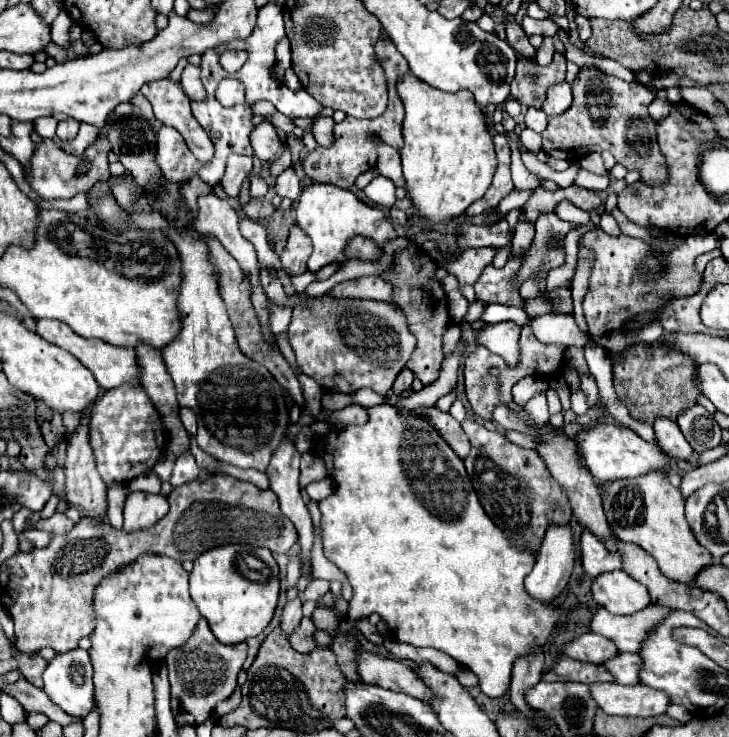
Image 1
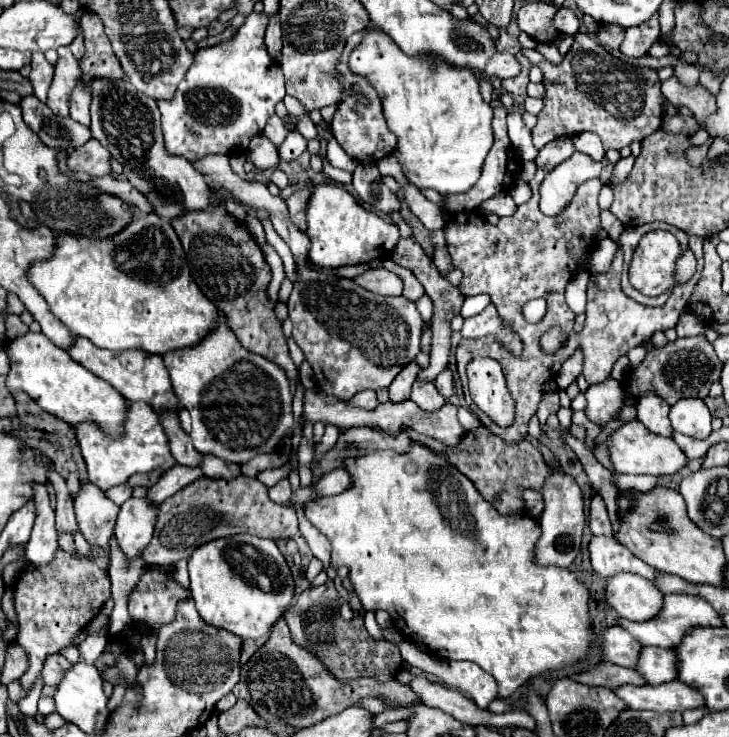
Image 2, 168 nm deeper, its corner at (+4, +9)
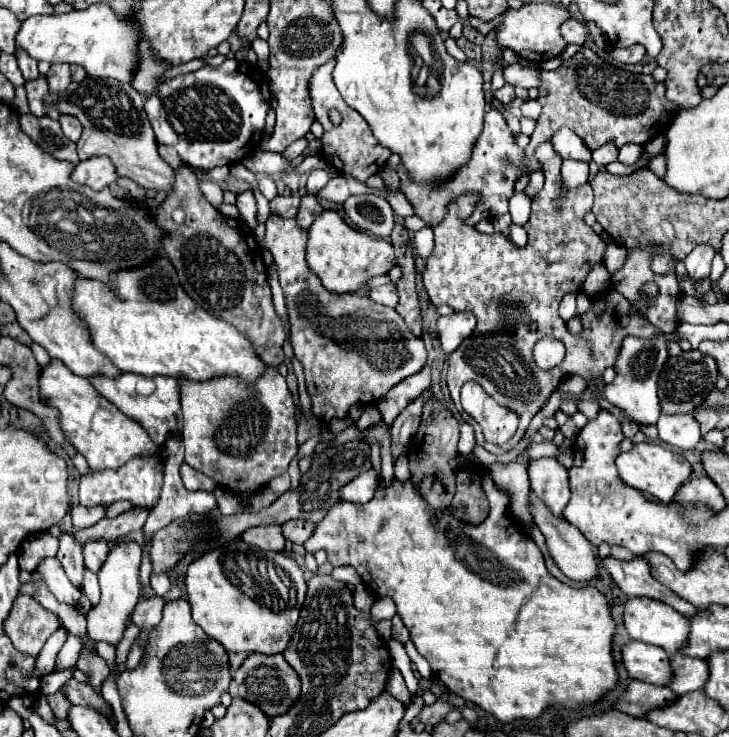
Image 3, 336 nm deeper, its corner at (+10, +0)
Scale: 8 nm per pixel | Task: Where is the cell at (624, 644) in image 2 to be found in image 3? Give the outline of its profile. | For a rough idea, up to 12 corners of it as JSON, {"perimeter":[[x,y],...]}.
{"perimeter":[[642,641],[622,649],[632,679],[654,685],[672,681],[664,649]]}

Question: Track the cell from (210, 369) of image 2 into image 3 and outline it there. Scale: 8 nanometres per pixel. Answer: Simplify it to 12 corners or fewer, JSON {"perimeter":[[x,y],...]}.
{"perimeter":[[272,367],[180,381],[186,463],[258,493],[298,451]]}

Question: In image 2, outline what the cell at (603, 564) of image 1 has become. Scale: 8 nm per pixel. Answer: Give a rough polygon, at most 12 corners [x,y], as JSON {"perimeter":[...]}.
{"perimeter":[[614,538],[588,544],[594,572],[610,578],[634,572],[654,580],[656,570]]}

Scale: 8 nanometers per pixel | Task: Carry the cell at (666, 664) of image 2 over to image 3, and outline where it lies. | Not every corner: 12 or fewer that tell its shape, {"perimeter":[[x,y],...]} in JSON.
{"perimeter":[[674,655],[674,679],[678,695],[700,691],[708,681],[708,661]]}

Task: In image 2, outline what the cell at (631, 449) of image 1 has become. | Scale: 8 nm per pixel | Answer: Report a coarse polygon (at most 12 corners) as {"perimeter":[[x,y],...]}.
{"perimeter":[[632,420],[608,434],[620,474],[676,474],[688,462],[672,438]]}

